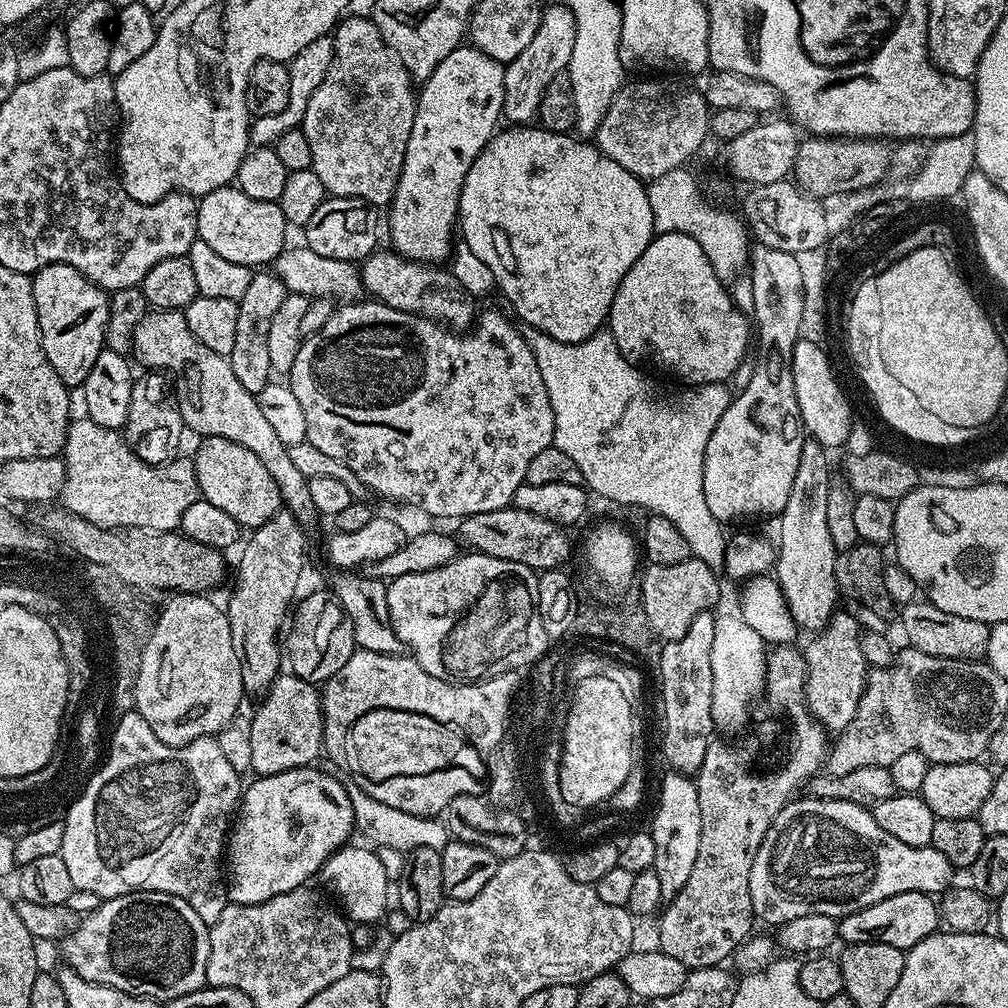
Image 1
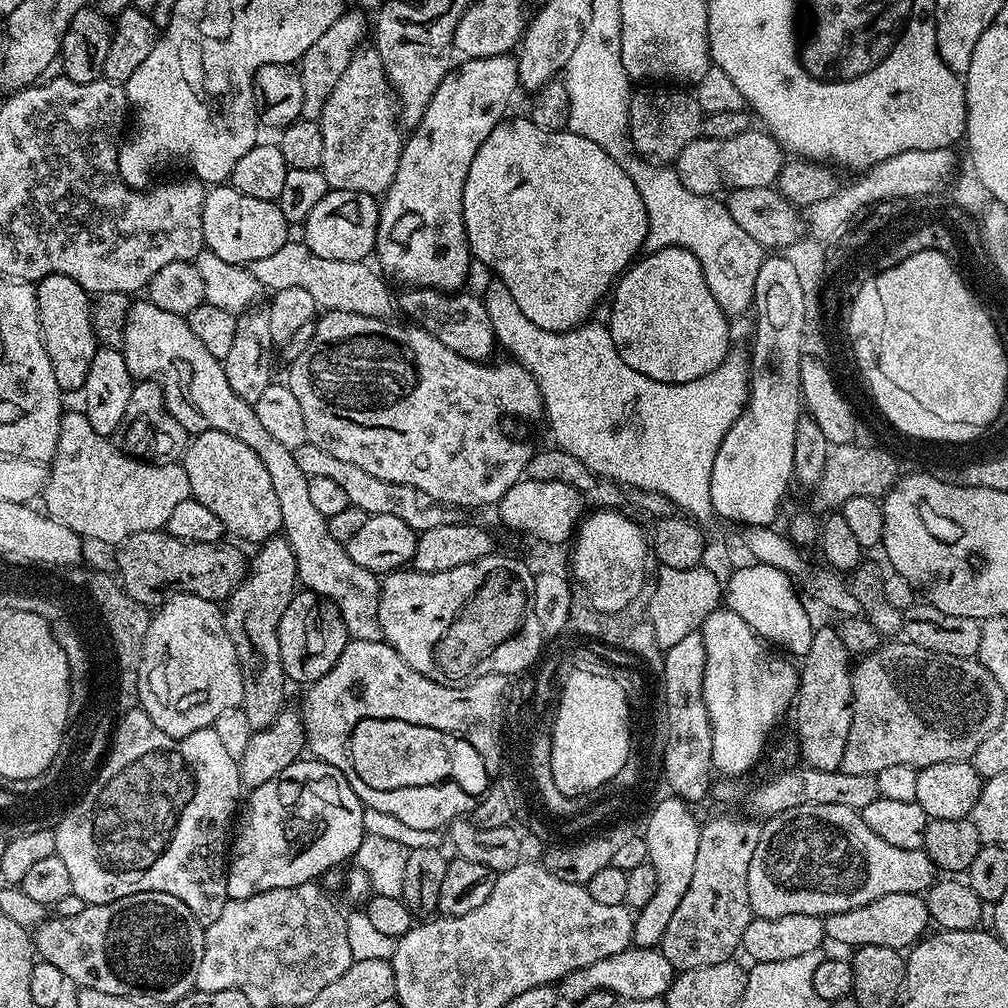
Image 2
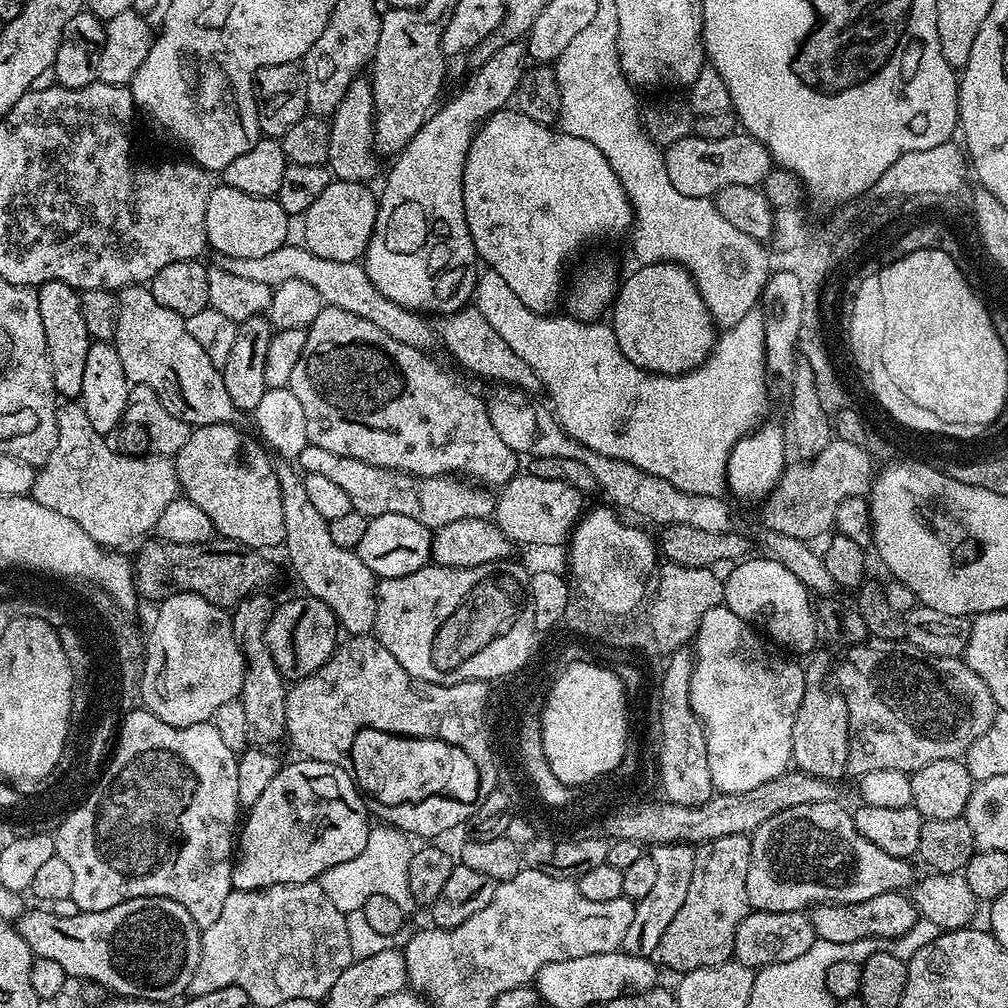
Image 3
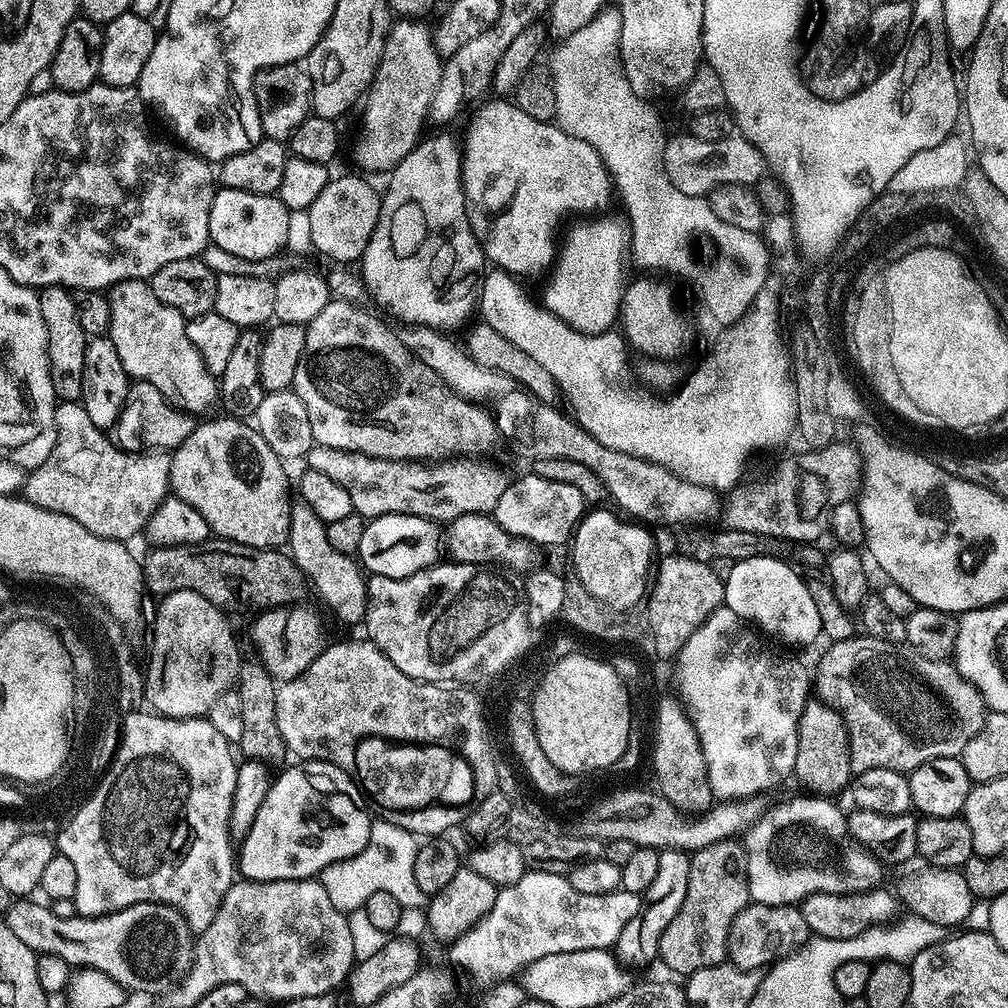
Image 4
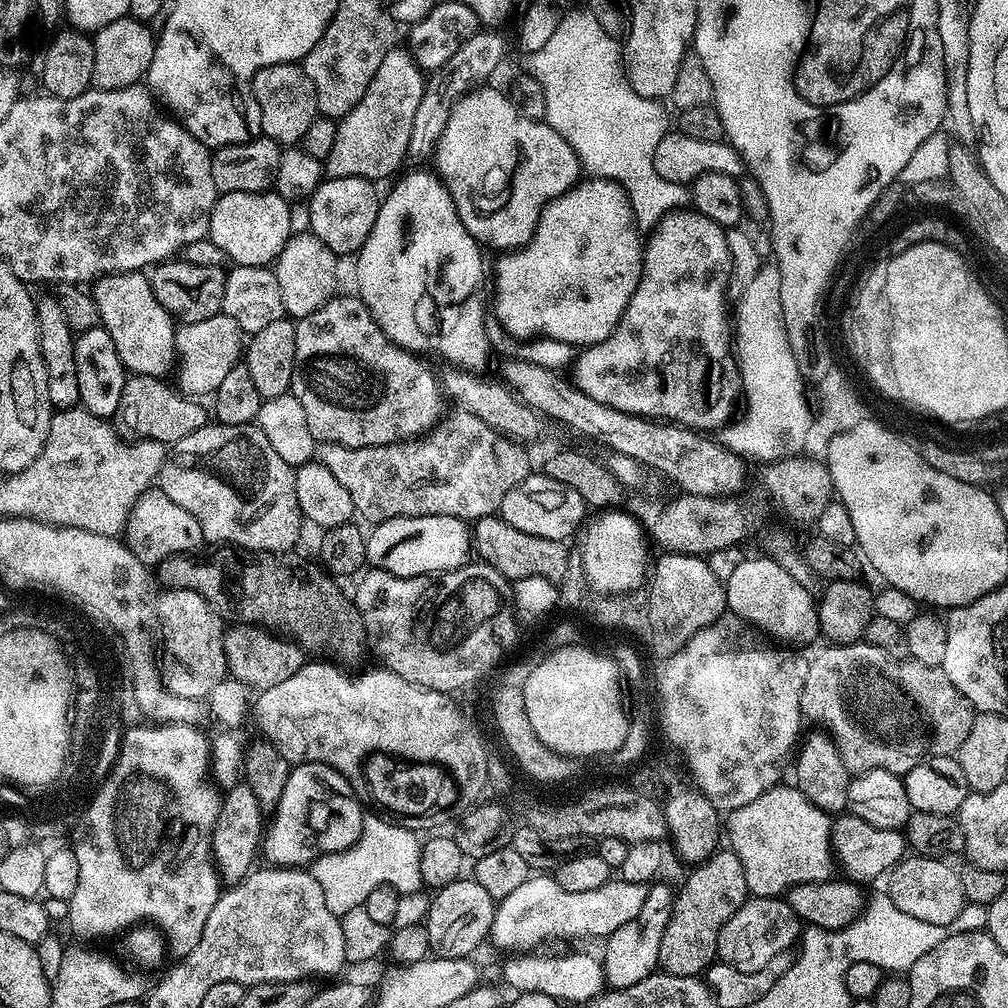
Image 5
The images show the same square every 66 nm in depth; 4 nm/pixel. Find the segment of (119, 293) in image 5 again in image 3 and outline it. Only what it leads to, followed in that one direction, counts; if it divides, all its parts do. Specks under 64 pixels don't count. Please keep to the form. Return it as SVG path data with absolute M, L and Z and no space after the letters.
M131 284L128 288L119 289L116 298L116 339L114 341L118 350L118 358L122 358L122 370L126 370L126 378L132 384L145 384L150 386L174 414L174 418L186 421L190 426L201 424L231 424L237 419L238 413L234 402L230 402L230 394L226 394L224 385L224 373L216 368L206 350L198 346L186 330L185 317L174 314L174 310L166 310L158 298L154 298L151 287L142 284Z

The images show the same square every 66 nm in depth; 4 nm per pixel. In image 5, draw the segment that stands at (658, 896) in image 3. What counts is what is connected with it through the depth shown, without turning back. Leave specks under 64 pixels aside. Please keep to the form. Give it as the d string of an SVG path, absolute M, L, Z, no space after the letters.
M656 882L648 888L646 902L642 902L642 910L638 910L638 918L626 922L626 926L618 926L614 934L606 937L608 944L604 948L602 963L604 979L609 989L634 986L634 982L642 982L642 978L653 975L660 962L662 934L666 934L666 922L670 922L672 903L676 901L676 892L668 884Z

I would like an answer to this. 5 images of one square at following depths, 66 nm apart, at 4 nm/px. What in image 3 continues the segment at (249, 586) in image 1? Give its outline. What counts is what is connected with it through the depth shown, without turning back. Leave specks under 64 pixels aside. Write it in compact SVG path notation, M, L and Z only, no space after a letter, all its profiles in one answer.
M253 594L241 600L231 609L232 629L236 635L238 646L244 655L244 677L242 690L238 697L245 712L246 736L251 747L273 747L279 739L285 737L285 698L286 677L278 670L270 650L266 646L266 626L272 617L274 600L264 596L268 594Z

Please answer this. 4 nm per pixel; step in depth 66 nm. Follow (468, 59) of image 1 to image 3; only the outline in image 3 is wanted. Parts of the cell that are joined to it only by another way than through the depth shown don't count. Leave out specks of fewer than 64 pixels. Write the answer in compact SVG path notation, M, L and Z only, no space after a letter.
M523 43L502 46L502 50L495 52L491 59L477 67L480 69L465 82L464 89L453 100L445 99L429 115L419 134L393 159L396 161L388 172L384 193L381 191L378 196L374 230L368 251L362 257L362 265L374 286L398 306L419 310L424 314L447 314L460 311L473 299L478 257L464 209L464 163L477 127L515 97L516 88L526 71L524 60L526 48Z

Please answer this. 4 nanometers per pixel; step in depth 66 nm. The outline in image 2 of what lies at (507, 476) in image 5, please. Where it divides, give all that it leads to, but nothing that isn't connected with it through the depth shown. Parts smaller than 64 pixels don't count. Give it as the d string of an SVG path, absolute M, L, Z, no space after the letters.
M306 443L293 448L292 453L294 463L302 469L302 474L314 478L330 478L337 486L342 486L342 491L346 494L351 507L360 508L369 516L394 514L394 518L402 518L402 522L409 524L417 534L430 530L434 526L457 523L457 513L451 507L430 499L422 490L418 490L414 486L374 478L370 474L366 474L366 470L361 470L359 466L353 466L350 462L342 462L342 458L334 458L334 454L322 450L322 446Z

